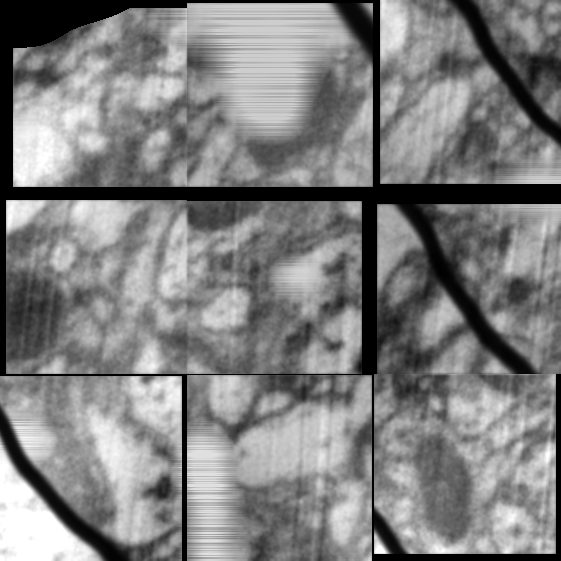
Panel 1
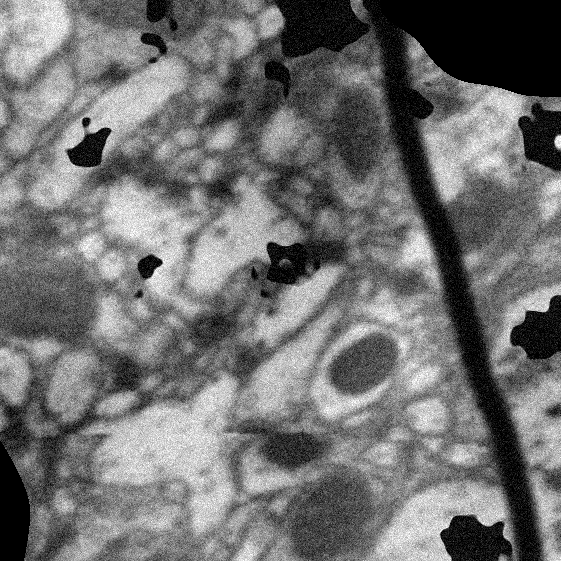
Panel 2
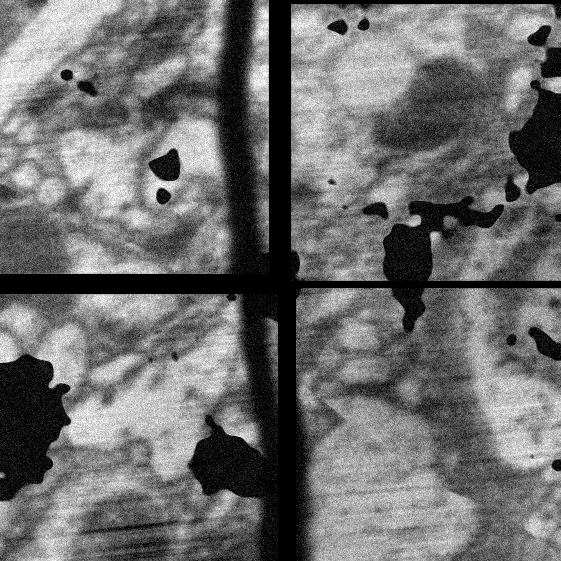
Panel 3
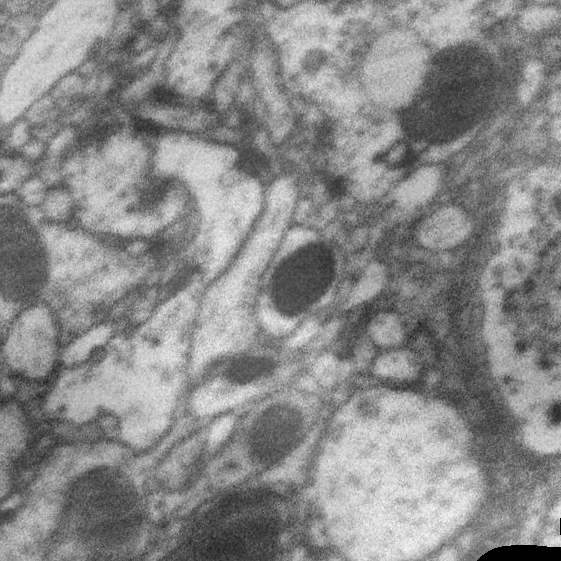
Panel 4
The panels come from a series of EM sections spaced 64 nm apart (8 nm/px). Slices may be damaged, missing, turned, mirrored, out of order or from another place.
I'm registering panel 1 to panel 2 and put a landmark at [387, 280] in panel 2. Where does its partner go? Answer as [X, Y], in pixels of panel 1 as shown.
[501, 288]

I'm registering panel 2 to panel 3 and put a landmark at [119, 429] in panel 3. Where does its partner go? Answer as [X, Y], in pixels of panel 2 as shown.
[158, 466]

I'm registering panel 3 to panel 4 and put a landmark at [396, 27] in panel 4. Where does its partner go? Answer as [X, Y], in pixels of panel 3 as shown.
[377, 33]

